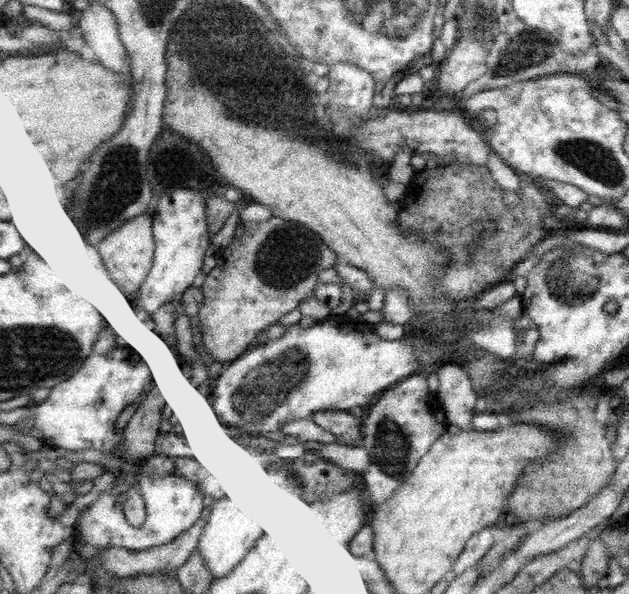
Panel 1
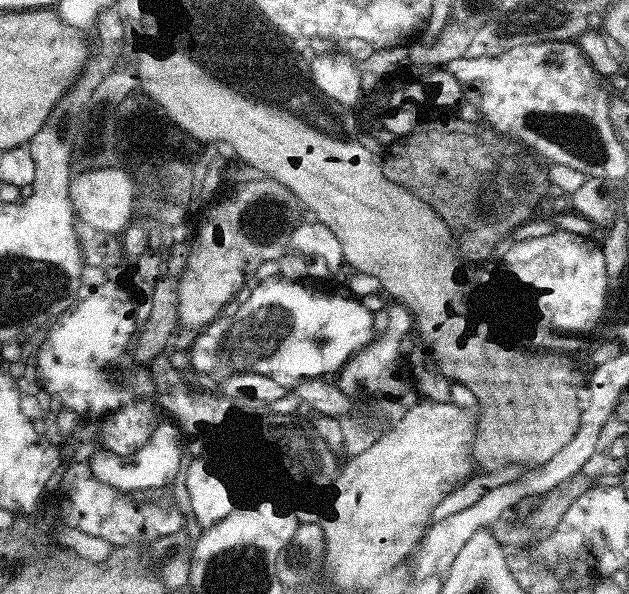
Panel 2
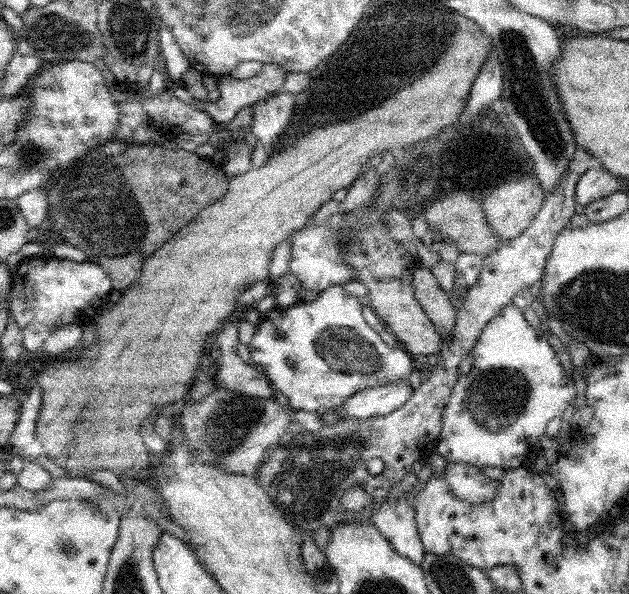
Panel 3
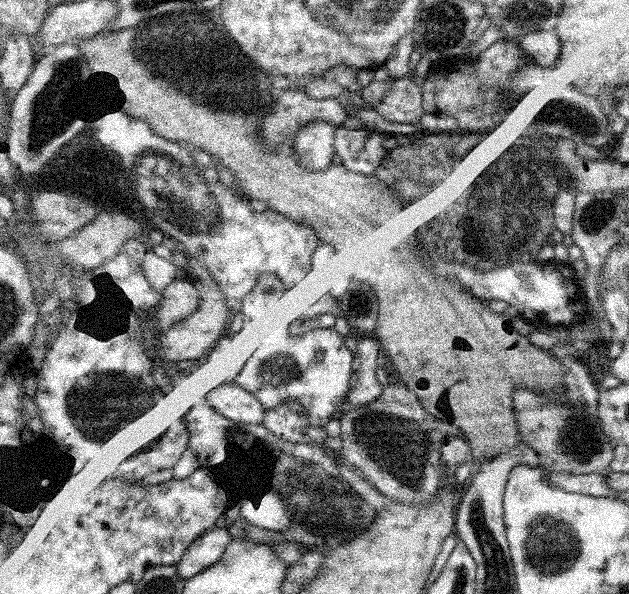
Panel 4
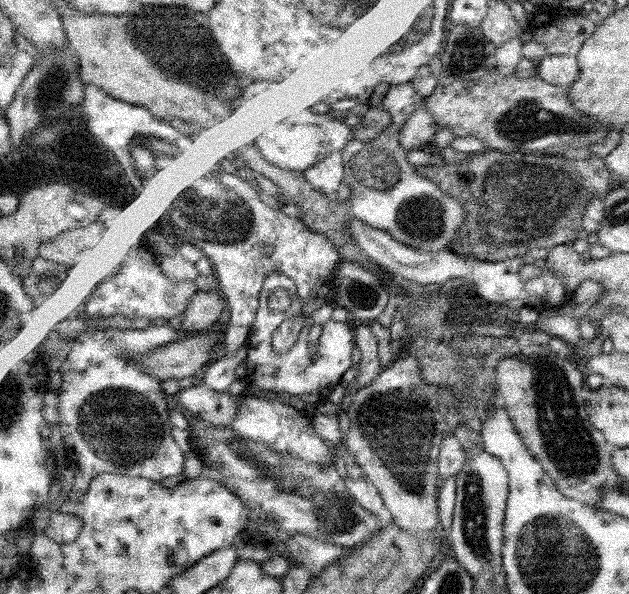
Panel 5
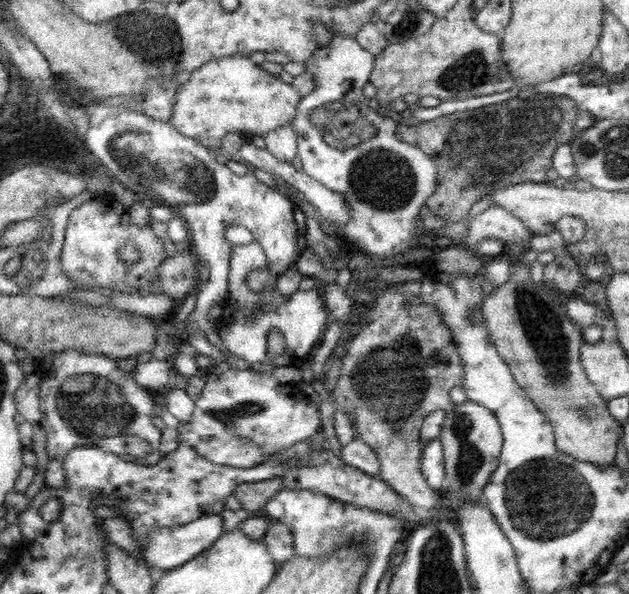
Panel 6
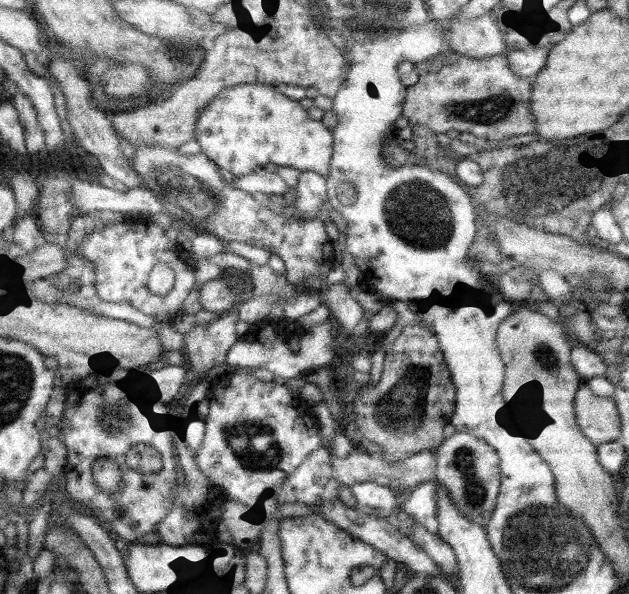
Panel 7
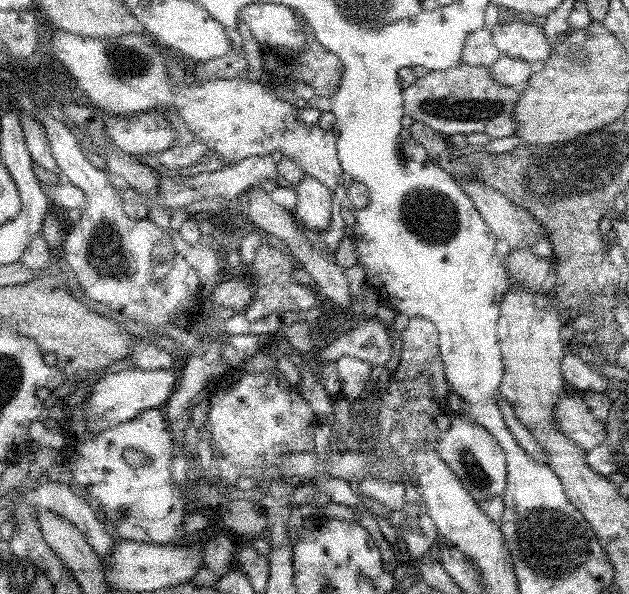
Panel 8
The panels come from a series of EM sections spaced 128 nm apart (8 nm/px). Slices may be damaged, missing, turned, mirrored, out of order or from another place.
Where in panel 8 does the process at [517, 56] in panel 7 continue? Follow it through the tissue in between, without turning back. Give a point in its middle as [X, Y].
[510, 73]

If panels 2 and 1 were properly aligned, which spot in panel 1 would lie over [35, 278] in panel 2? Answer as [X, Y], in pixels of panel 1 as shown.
[40, 341]

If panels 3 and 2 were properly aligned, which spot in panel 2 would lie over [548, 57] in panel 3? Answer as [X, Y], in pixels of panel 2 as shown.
[60, 38]

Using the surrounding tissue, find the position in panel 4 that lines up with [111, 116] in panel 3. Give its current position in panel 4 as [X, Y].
[469, 102]

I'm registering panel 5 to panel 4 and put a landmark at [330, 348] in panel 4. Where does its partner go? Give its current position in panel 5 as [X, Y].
[330, 340]

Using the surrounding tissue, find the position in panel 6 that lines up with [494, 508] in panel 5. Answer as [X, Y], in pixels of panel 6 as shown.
[486, 456]

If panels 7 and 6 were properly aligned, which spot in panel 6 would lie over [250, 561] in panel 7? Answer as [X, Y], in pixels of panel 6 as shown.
[259, 530]

